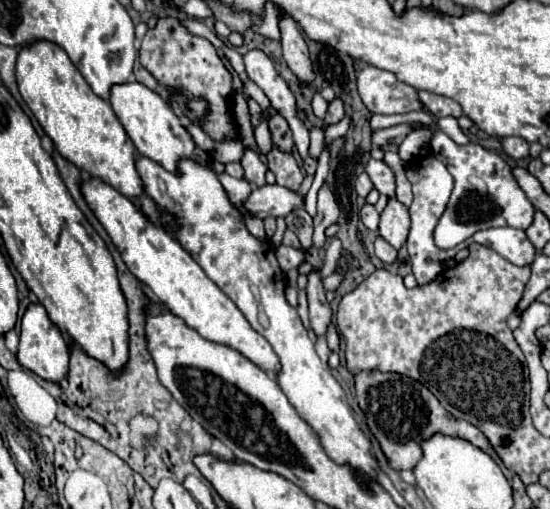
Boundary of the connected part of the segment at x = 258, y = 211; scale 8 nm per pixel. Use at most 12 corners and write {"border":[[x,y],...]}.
{"border":[[264,185],[244,201],[258,219],[286,217],[300,207],[298,193]]}

